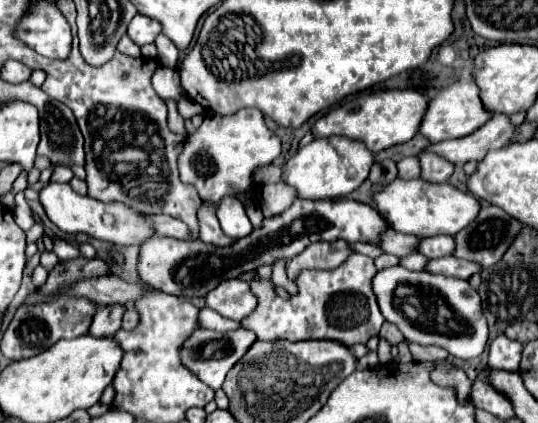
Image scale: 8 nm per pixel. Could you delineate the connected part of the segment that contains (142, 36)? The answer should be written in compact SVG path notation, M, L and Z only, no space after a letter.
M135 16L135 20L131 20L129 24L129 38L137 44L137 46L145 46L145 44L153 44L155 36L161 32L159 24L155 24L155 20L147 18L147 16Z

